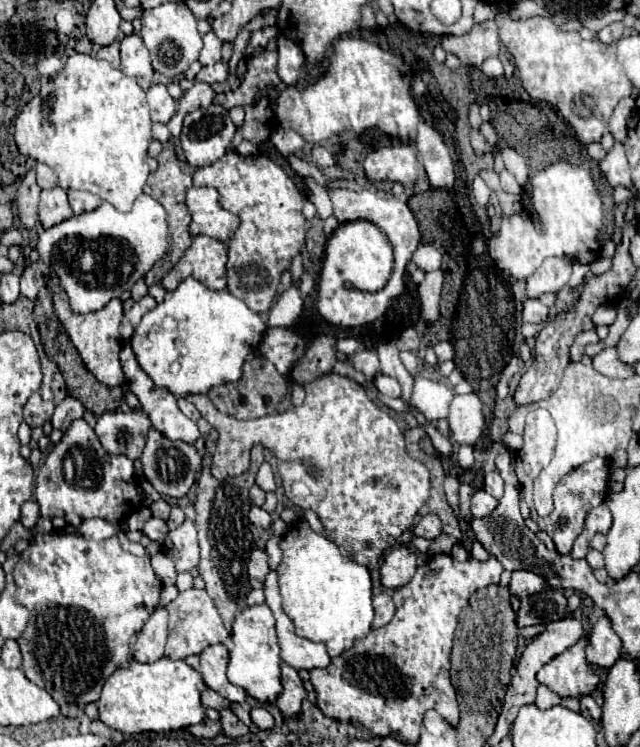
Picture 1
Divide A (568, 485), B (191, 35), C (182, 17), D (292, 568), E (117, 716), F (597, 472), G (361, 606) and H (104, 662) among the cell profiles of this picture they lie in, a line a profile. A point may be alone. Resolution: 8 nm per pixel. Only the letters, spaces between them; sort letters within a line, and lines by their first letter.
A F
B C
D G
E
H

